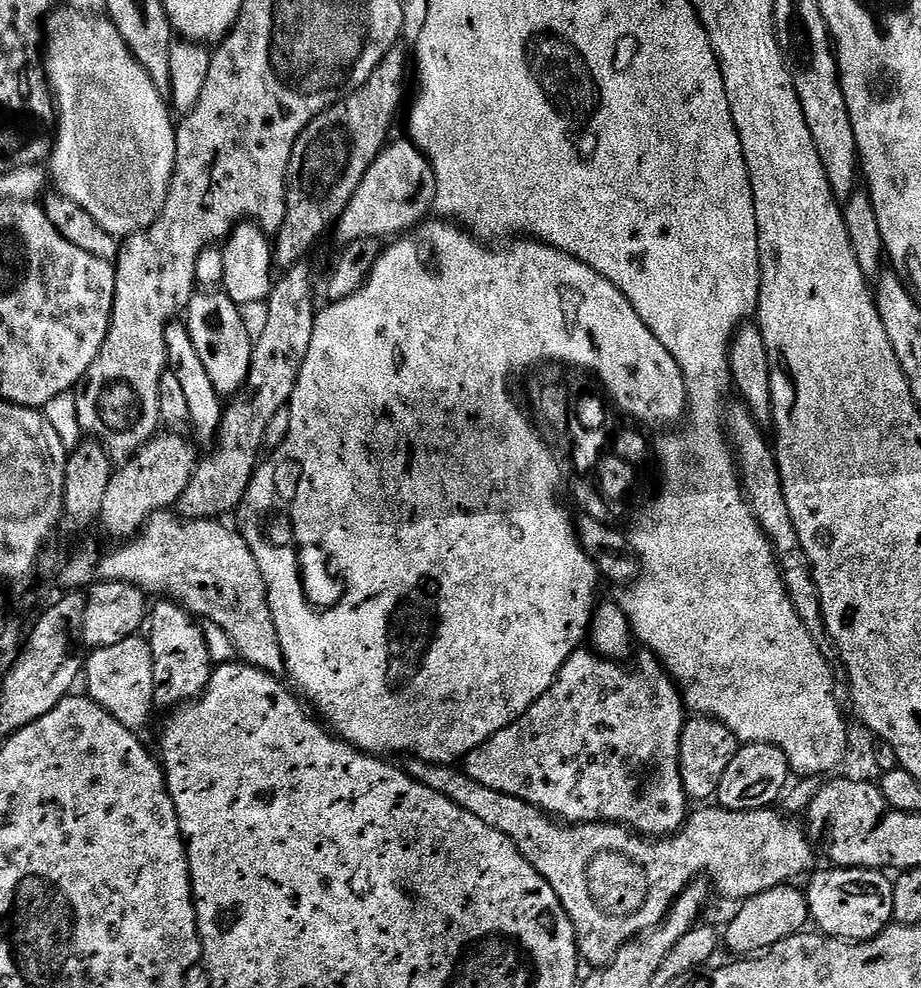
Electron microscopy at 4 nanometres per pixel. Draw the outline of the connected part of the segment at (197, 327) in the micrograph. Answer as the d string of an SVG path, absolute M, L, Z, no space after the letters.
M223 290L197 291L186 309L186 323L190 330L190 338L202 358L202 366L206 366L206 374L210 374L210 382L214 382L214 390L218 390L224 398L235 397L247 385L250 374L254 336L253 333L248 333L248 328L244 325L244 316L240 312L243 312L241 305L231 300Z

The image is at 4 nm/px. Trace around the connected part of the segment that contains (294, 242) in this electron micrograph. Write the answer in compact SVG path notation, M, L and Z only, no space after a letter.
M397 46L389 50L386 58L382 60L366 78L366 82L358 90L354 90L343 100L339 100L334 106L330 106L298 138L294 146L294 154L288 171L288 206L286 208L286 222L280 228L274 240L274 264L277 269L287 270L295 264L305 263L309 259L308 251L320 240L320 235L328 227L335 225L340 215L346 210L354 190L358 190L358 182L370 170L374 158L383 150L384 145L389 143L388 131L400 112L400 103L404 100L404 83L410 76L410 52L404 46Z

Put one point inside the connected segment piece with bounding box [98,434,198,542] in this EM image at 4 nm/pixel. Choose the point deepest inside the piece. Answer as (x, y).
(153, 480)

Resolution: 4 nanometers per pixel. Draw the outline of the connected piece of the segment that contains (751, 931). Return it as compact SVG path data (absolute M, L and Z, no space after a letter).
M781 886L771 888L762 894L752 896L743 901L740 908L732 916L728 929L722 932L722 940L735 955L740 958L749 954L763 954L769 948L773 948L778 942L797 935L809 927L810 917L808 915L808 898L803 891L800 892L796 886Z

